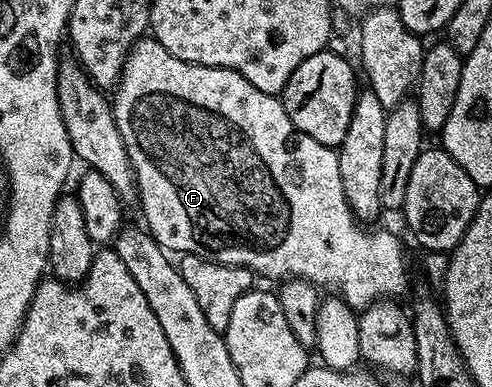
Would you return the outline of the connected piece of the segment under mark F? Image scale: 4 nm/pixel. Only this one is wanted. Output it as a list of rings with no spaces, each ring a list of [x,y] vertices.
[[[146,35],[133,45],[133,50],[125,57],[125,65],[121,69],[121,80],[115,86],[115,92],[111,97],[113,106],[113,118],[119,127],[119,135],[123,135],[123,147],[127,147],[127,155],[131,159],[131,167],[133,174],[137,180],[137,196],[139,198],[139,210],[145,216],[143,221],[144,228],[148,230],[150,236],[154,238],[162,246],[162,248],[173,255],[199,255],[208,261],[215,263],[223,263],[224,265],[234,265],[235,267],[243,267],[249,269],[254,275],[261,273],[265,277],[277,277],[276,279],[288,279],[290,277],[301,277],[304,281],[310,281],[312,285],[320,287],[322,290],[327,290],[330,294],[339,295],[339,297],[350,306],[354,311],[364,311],[368,305],[376,305],[382,299],[397,299],[400,298],[400,293],[409,285],[409,265],[405,262],[405,249],[401,246],[401,241],[393,233],[388,233],[385,229],[377,229],[372,233],[372,228],[366,227],[358,222],[356,215],[351,211],[351,207],[347,203],[347,195],[343,195],[343,179],[339,175],[339,159],[337,158],[337,149],[331,145],[323,143],[315,143],[315,139],[311,139],[311,135],[303,135],[291,123],[291,119],[287,115],[285,106],[281,104],[280,96],[272,93],[264,93],[259,91],[259,87],[255,87],[243,75],[239,75],[234,69],[220,69],[220,67],[211,67],[210,65],[196,65],[190,61],[179,59],[175,55],[171,55],[171,51],[167,51],[167,47],[163,47],[163,43],[159,43],[152,35]]]

